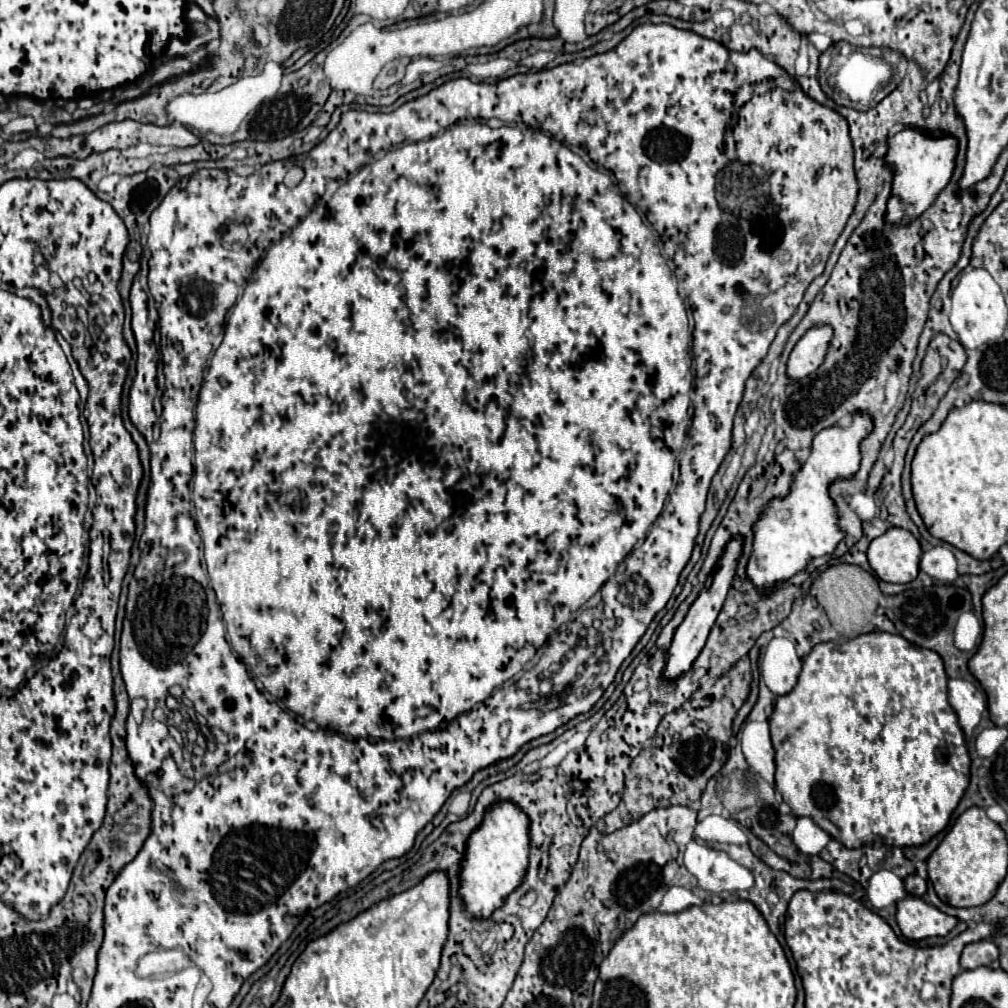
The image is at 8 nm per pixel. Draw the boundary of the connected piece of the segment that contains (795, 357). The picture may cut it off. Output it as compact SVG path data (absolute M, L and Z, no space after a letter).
M823 324L811 328L793 348L789 362L787 362L787 374L791 380L801 380L815 372L823 362L831 348L833 340L833 328Z

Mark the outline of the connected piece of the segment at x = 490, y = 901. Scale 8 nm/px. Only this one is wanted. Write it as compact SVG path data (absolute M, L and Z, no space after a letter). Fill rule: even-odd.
M499 802L485 814L485 822L471 834L463 862L461 896L465 910L477 918L487 918L503 898L511 894L525 876L529 856L529 818L511 802Z

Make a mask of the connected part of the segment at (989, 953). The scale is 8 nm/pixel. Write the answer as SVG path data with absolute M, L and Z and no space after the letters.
M979 940L969 946L965 946L961 954L961 968L977 968L977 966L989 966L999 958L999 948L991 940Z

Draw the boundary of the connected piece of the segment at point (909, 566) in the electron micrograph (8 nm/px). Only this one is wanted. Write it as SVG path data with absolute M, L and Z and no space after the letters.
M889 528L883 536L875 538L867 550L867 558L869 558L869 564L875 570L875 574L881 580L893 582L893 584L909 584L917 578L921 554L923 554L923 550L921 550L917 538L909 530L903 530L903 528Z

